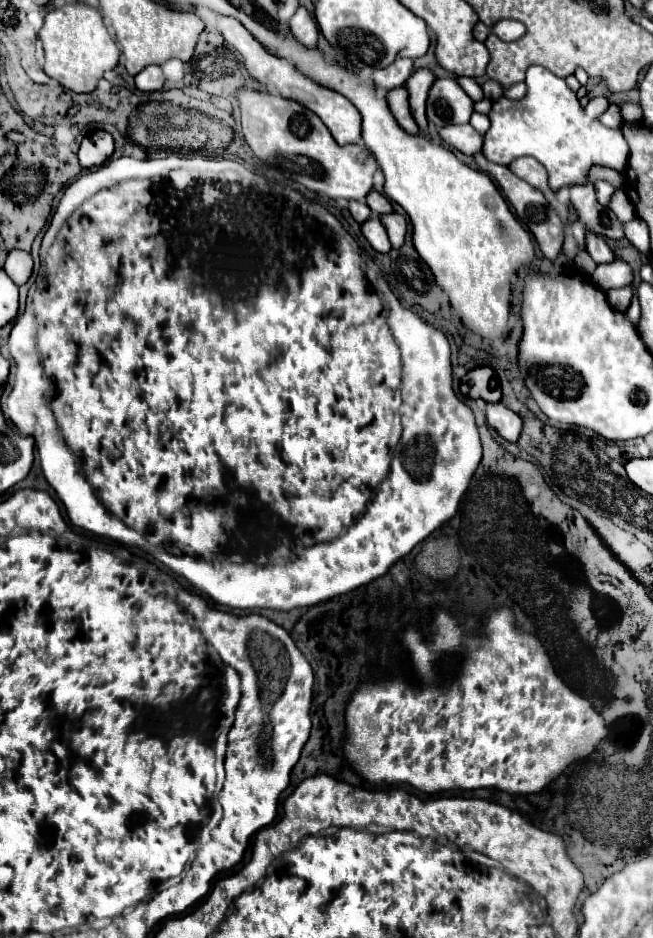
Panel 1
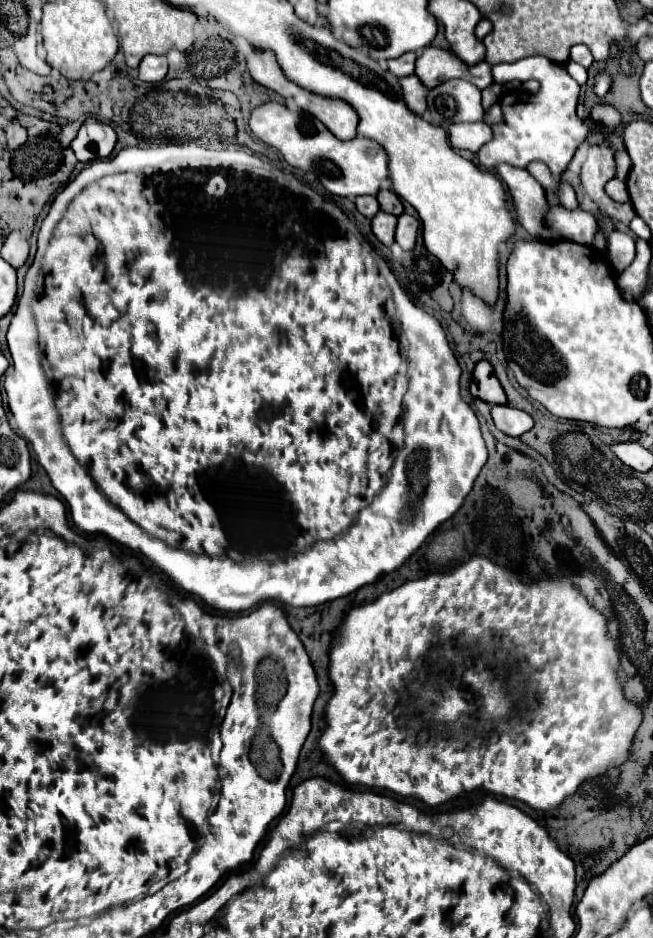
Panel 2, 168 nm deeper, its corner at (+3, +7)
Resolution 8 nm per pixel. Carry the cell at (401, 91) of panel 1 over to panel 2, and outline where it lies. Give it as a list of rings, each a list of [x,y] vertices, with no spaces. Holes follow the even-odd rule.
[[[407,76],[407,78],[401,78],[399,84],[401,84],[401,90],[403,90],[403,100],[405,100],[407,108],[411,108],[413,114],[421,116],[427,108],[427,102],[425,102],[427,90],[419,82],[419,78],[417,76]]]

